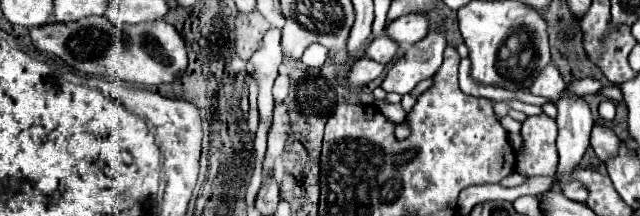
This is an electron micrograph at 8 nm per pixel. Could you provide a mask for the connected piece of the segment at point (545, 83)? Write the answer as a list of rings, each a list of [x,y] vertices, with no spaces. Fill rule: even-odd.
[[[548,64],[546,68],[540,70],[538,78],[536,78],[534,84],[528,88],[528,92],[530,92],[530,94],[536,94],[536,96],[544,96],[544,98],[552,98],[552,100],[554,100],[564,88],[566,88],[566,84],[562,82],[558,70],[556,70],[552,64]]]

